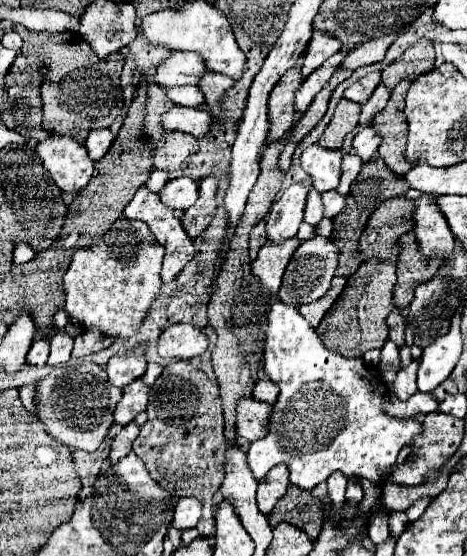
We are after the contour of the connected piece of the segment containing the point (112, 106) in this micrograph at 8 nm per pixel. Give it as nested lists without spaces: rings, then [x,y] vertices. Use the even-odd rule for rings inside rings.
[[[21,29],[19,33],[23,37],[21,53],[37,55],[47,65],[45,83],[41,87],[43,129],[85,143],[93,127],[111,127],[123,109],[123,91],[119,79],[125,65],[125,55],[115,53],[109,59],[99,59],[97,55],[93,55],[91,45],[85,43],[79,33],[71,31],[31,33],[27,29]]]

